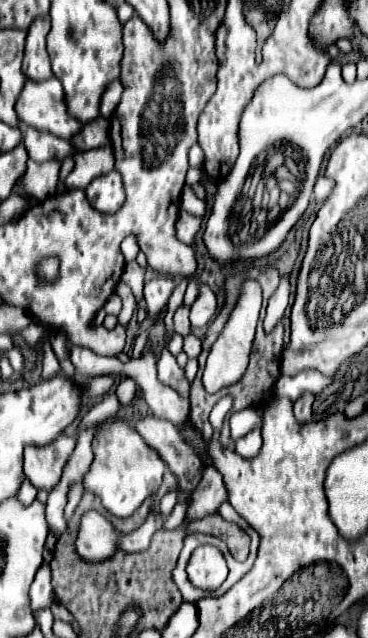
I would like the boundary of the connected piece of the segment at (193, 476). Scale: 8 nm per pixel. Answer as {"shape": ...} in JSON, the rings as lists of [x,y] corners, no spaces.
{"shape":[[[147,414],[135,422],[135,430],[139,430],[139,436],[167,462],[169,470],[179,478],[181,490],[189,492],[199,482],[203,464],[195,450],[183,442],[175,424]]]}

